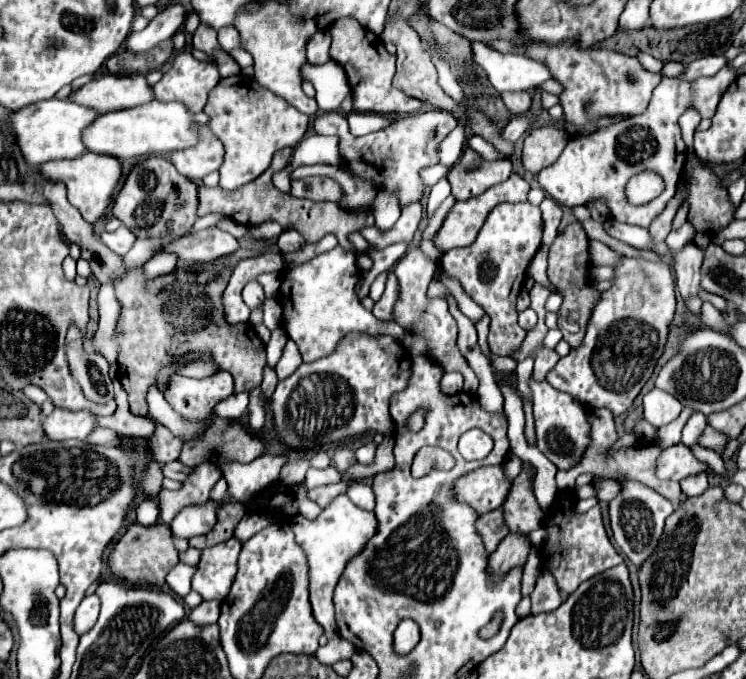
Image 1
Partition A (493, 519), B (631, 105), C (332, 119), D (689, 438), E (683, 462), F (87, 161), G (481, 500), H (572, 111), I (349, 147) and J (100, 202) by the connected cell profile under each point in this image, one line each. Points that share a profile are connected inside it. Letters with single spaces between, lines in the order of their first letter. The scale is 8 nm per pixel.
A
B H
C I
D
E
F J
G

